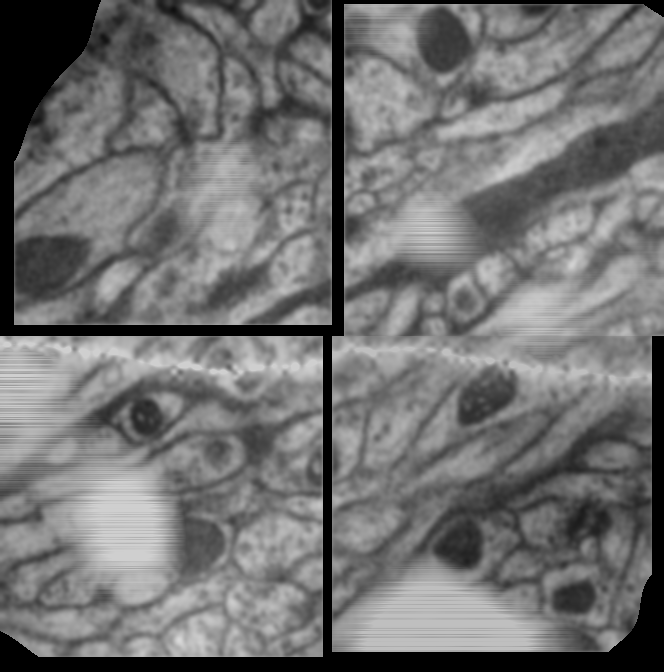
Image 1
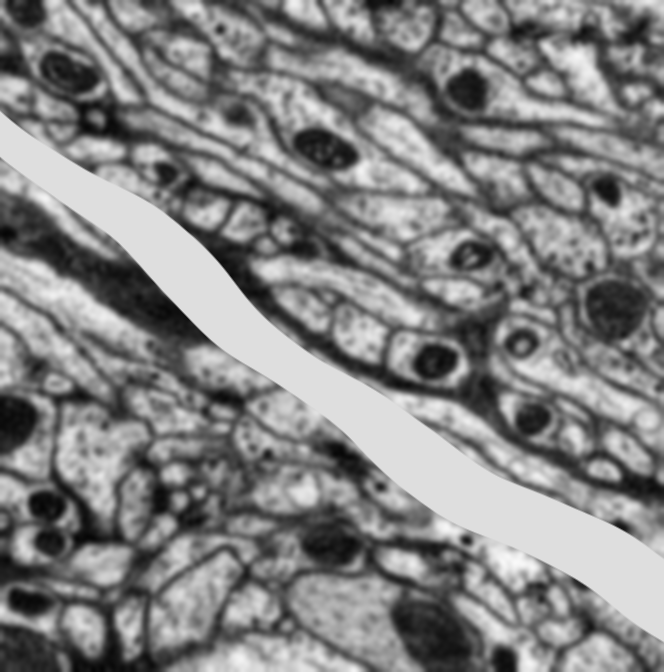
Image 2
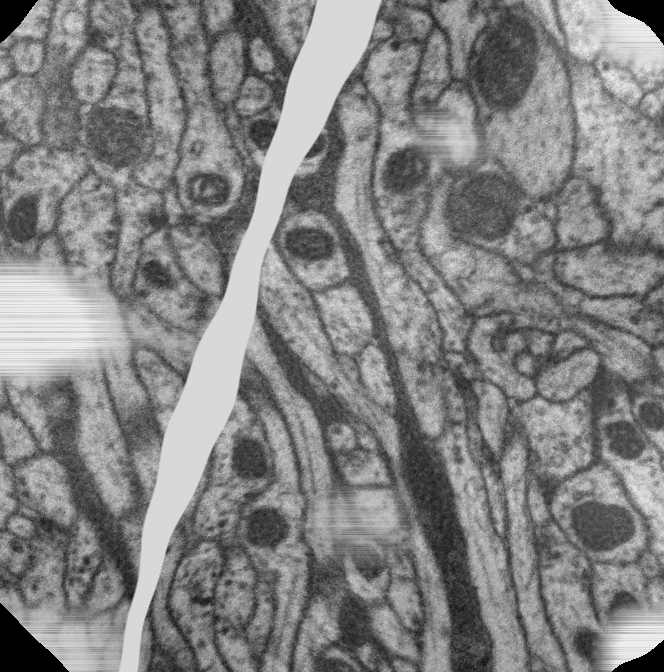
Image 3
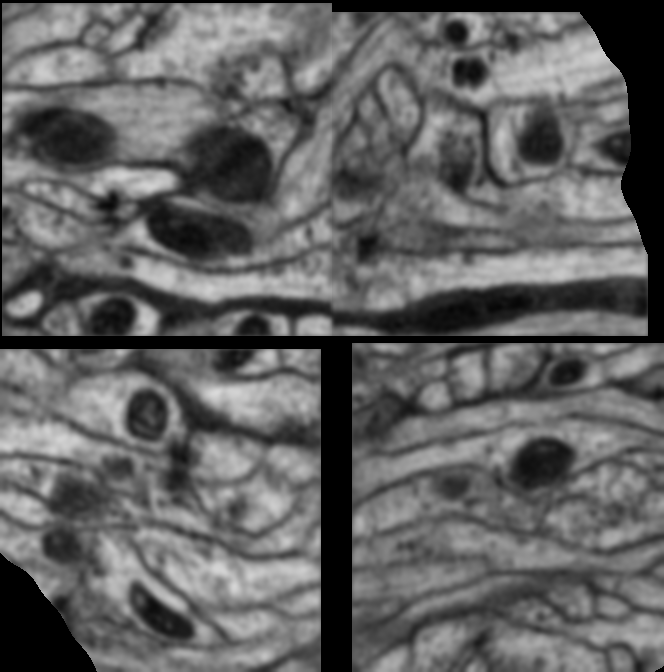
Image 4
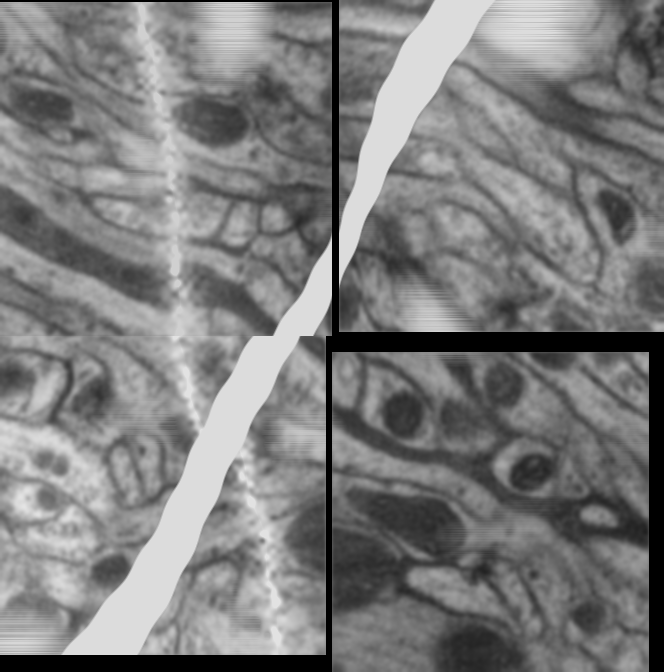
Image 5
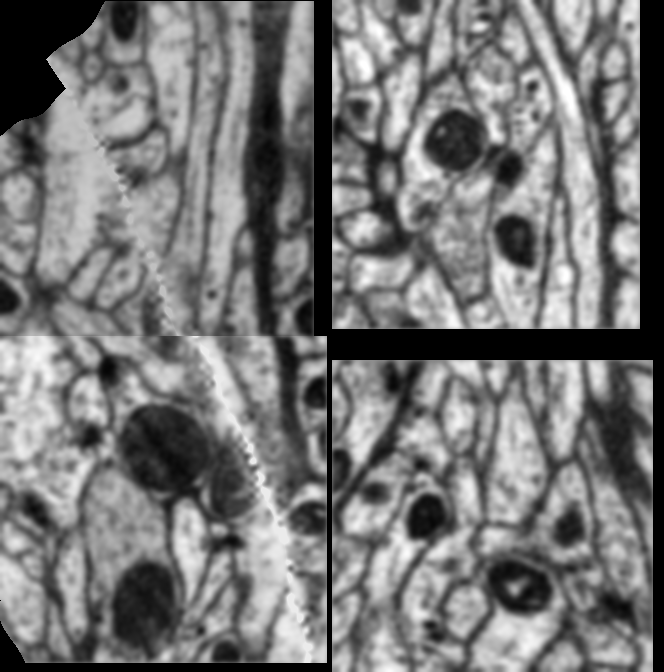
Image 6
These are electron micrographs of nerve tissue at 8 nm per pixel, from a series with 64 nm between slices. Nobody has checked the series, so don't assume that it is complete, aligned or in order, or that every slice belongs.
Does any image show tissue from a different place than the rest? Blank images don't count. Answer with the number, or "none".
none

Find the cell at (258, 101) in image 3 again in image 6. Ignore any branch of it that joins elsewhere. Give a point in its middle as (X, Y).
(316, 560)

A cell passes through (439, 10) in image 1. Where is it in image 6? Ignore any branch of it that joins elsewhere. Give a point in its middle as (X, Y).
(120, 105)

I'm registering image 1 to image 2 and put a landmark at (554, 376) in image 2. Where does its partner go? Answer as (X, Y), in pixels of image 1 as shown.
(170, 461)

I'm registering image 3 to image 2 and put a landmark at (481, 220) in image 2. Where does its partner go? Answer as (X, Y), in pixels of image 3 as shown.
(128, 299)

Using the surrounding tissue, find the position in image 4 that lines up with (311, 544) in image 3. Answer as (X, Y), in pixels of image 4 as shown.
(562, 417)

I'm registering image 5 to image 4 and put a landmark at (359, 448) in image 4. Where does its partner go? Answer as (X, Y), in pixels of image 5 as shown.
(375, 215)

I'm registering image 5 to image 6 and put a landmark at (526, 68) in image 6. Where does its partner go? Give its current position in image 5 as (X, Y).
(170, 33)

